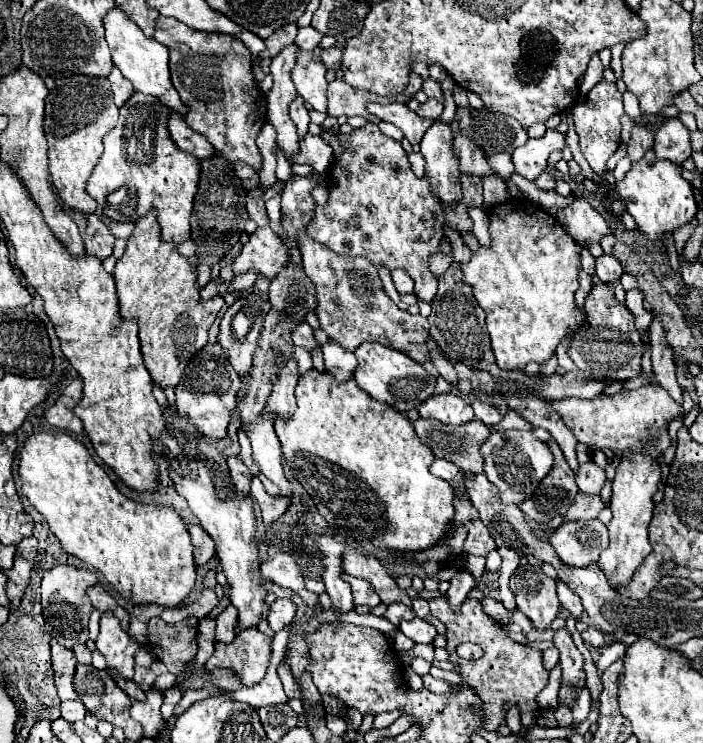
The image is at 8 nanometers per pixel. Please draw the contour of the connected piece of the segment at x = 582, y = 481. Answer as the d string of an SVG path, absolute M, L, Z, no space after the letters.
M587 461L579 465L579 473L577 473L577 485L583 493L599 493L603 483L605 483L605 471L595 463L595 461Z

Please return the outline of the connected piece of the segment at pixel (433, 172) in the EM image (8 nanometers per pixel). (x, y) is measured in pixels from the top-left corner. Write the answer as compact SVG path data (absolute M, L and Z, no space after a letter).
M439 119L427 129L421 139L421 155L427 161L425 173L431 179L433 193L439 197L443 207L461 199L457 155L453 153L451 125L439 123Z

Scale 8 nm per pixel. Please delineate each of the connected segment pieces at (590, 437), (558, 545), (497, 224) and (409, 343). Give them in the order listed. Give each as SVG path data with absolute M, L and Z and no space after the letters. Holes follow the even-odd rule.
M659 385L639 387L615 395L599 393L595 399L561 399L549 401L549 407L561 415L565 425L575 433L579 443L589 445L591 449L613 449L613 451L647 451L653 457L661 457L661 453L669 447L667 421L681 413L681 405L677 405L665 389Z
M567 521L549 537L557 555L565 565L585 567L599 561L599 553L607 547L607 527L599 521Z
M527 202L527 207L521 205L519 210L517 205L509 203L497 205L497 209L503 209L503 213L497 211L490 214L491 243L487 247L479 247L471 255L471 259L461 265L461 269L463 281L473 287L473 295L485 311L487 331L491 335L491 349L497 365L507 371L521 371L529 361L547 361L555 353L555 347L563 339L563 335L569 331L575 333L585 321L585 315L577 311L573 299L575 291L579 289L579 243L551 215L547 215L532 203ZM505 213L512 213L513 217L496 217Z
M307 235L299 237L299 249L303 255L303 271L311 279L317 293L315 315L321 323L321 329L329 337L353 351L365 341L377 341L381 345L399 349L401 353L413 357L419 363L429 359L429 321L425 317L411 317L411 313L401 311L387 297L377 267L369 265L369 259L341 257L339 253L317 245L317 241Z

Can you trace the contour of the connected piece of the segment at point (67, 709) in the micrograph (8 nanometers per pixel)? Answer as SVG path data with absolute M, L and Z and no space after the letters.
M63 701L61 703L61 717L65 717L69 723L83 721L85 717L85 705L81 701Z

